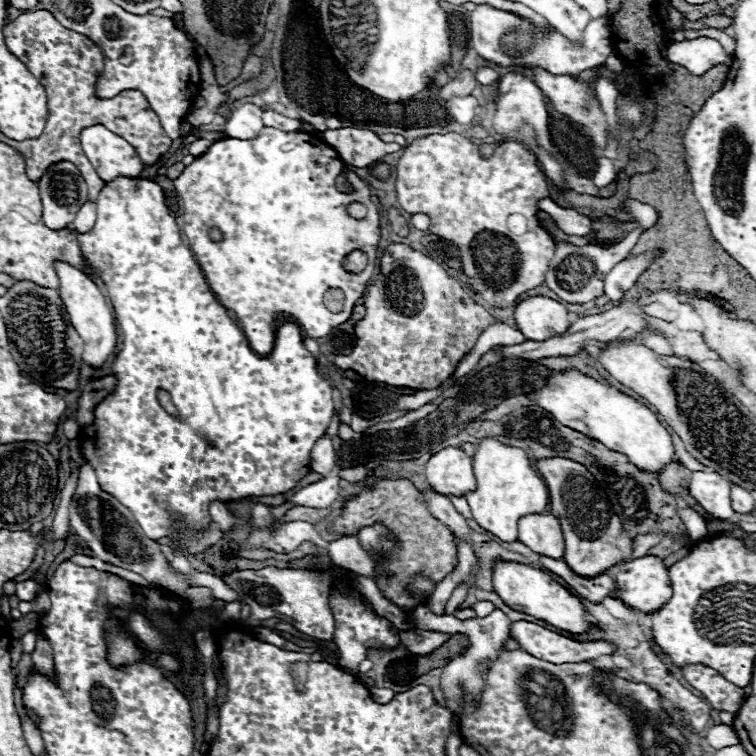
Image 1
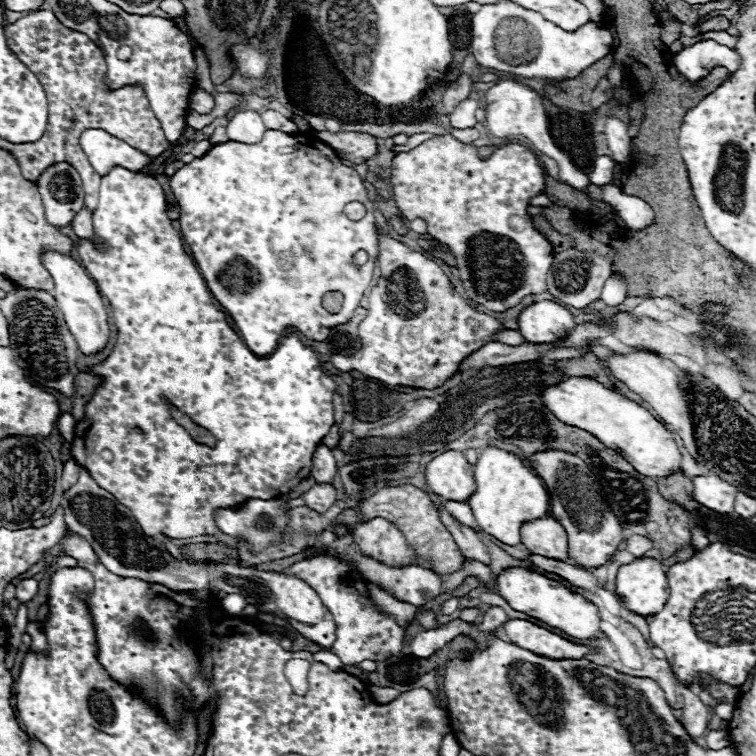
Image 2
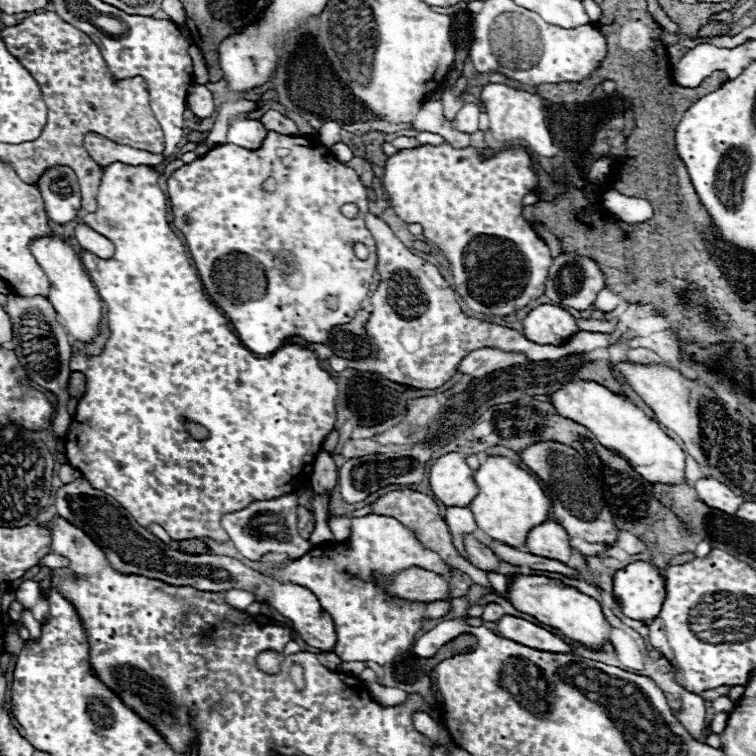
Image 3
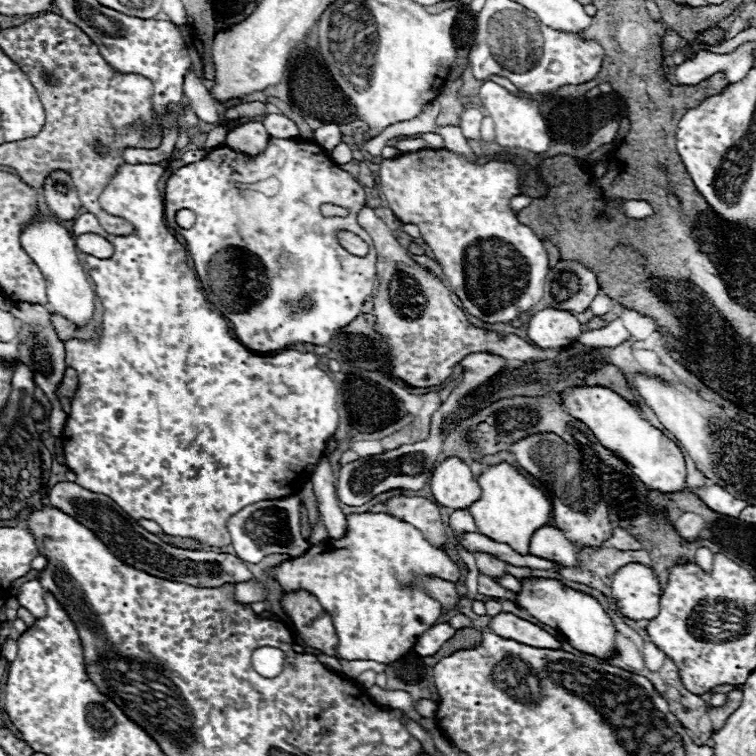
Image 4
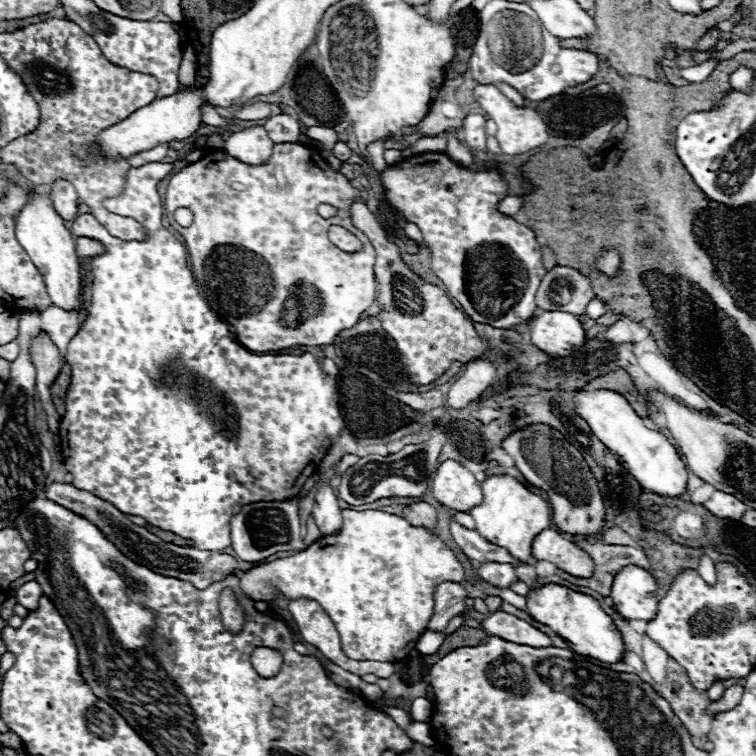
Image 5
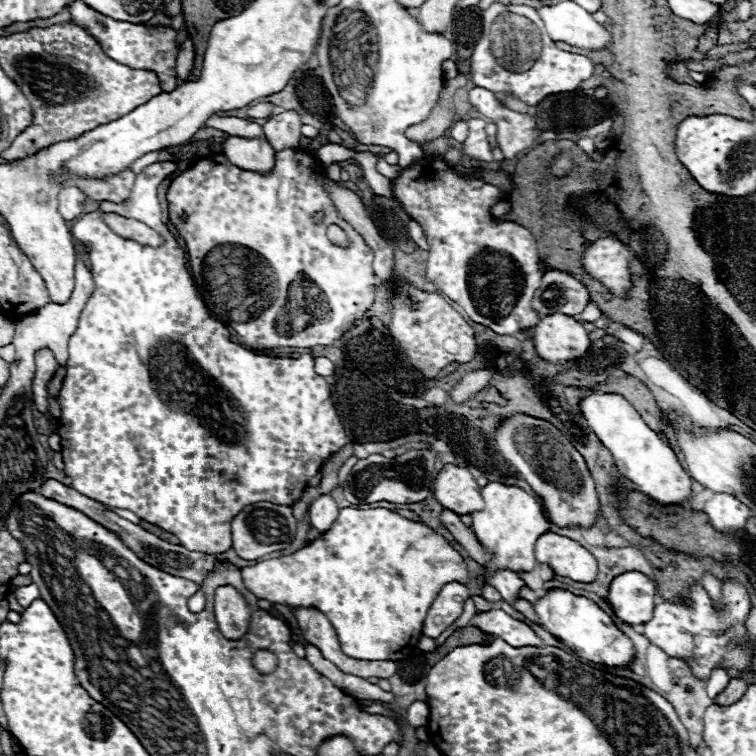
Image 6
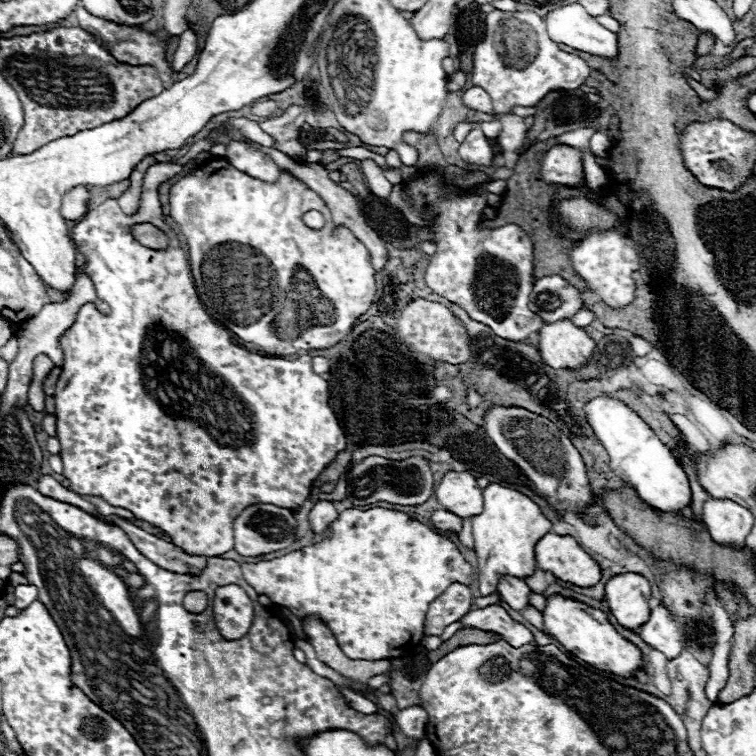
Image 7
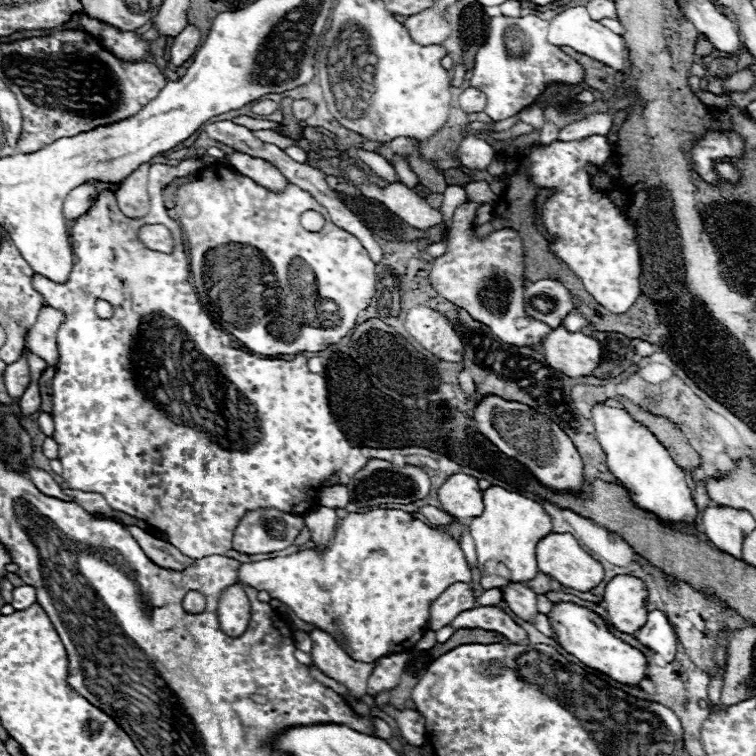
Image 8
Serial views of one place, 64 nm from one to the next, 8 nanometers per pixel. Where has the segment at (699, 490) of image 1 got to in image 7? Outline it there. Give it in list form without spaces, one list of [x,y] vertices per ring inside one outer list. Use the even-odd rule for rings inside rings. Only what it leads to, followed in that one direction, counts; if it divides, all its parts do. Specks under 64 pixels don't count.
[[[728,498],[706,500],[702,520],[718,544],[734,544],[736,548],[744,546],[744,538],[754,526],[752,512]]]

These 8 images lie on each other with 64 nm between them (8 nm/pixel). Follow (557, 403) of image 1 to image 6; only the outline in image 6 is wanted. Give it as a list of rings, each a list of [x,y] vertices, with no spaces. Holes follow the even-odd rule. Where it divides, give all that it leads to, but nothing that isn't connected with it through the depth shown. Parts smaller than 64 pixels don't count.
[[[592,392],[580,400],[580,412],[600,442],[612,452],[618,470],[632,480],[640,492],[658,500],[660,504],[684,504],[690,498],[690,476],[682,468],[674,450],[658,432],[646,426],[646,422],[624,396]]]

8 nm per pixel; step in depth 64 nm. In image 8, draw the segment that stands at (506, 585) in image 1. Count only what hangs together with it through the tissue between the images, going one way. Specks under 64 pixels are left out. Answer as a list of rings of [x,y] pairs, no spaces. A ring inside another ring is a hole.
[[[556,602],[548,614],[550,626],[556,632],[558,644],[572,656],[576,656],[586,666],[604,672],[606,676],[622,682],[622,684],[640,684],[646,676],[646,658],[640,650],[616,638],[606,626],[604,618],[592,612],[590,608],[572,604],[572,602]]]

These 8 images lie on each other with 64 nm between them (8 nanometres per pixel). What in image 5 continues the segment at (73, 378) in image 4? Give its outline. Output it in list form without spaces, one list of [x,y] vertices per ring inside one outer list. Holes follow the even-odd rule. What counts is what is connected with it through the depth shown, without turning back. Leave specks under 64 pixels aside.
[[[68,364],[62,366],[62,372],[60,376],[56,378],[56,382],[52,384],[52,400],[54,400],[54,406],[58,410],[58,414],[64,414],[66,412],[66,406],[64,406],[64,398],[66,398],[66,392],[68,392],[68,386],[70,386],[70,376],[72,376],[72,370]]]

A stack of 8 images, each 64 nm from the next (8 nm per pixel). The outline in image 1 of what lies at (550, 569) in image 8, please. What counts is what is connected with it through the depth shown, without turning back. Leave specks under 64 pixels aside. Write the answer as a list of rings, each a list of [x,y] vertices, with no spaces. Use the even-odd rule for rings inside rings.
[[[548,512],[526,514],[524,518],[520,518],[518,540],[536,554],[548,558],[564,556],[564,536],[560,530],[560,522]]]

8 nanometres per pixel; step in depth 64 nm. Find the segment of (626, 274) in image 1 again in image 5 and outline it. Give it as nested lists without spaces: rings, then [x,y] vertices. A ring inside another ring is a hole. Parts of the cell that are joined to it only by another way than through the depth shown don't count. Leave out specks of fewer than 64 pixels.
[[[594,298],[590,304],[588,304],[588,308],[586,308],[586,314],[590,316],[590,318],[600,318],[602,314],[606,314],[608,312],[608,306],[606,306],[606,302],[602,302],[602,300],[598,300],[598,298]]]

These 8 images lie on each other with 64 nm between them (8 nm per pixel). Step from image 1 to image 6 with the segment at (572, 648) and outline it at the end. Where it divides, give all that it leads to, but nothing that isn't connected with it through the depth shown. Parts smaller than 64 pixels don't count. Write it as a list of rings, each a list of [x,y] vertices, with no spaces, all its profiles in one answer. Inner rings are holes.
[[[504,610],[478,612],[472,618],[474,626],[480,626],[486,634],[494,634],[508,642],[510,646],[544,646],[542,638],[524,622],[508,616]]]

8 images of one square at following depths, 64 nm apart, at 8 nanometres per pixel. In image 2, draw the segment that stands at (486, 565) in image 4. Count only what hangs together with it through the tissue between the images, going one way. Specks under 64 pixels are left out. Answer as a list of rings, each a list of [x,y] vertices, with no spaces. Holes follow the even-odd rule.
[[[442,502],[442,504],[436,504],[436,510],[438,510],[438,514],[440,514],[440,520],[444,522],[444,526],[448,526],[452,538],[454,538],[456,544],[460,546],[462,554],[464,554],[464,556],[470,556],[470,558],[474,558],[474,560],[480,560],[482,564],[488,564],[488,562],[490,562],[490,556],[488,556],[488,552],[486,552],[486,546],[480,542],[478,534],[476,534],[472,528],[460,524],[460,522],[446,510],[446,504],[444,504],[444,502]]]

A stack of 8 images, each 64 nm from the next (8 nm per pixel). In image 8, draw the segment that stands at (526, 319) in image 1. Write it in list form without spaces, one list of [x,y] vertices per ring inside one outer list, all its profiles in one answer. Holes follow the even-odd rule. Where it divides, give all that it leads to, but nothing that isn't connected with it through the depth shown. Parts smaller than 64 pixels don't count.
[[[562,324],[552,328],[540,344],[546,362],[572,378],[590,376],[600,364],[600,344],[582,332],[568,332]]]

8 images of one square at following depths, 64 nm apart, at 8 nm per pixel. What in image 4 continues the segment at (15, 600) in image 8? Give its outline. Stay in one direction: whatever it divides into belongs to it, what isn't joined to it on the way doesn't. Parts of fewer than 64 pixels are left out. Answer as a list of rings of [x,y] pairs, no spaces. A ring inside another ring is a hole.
[[[30,580],[30,582],[22,584],[18,594],[16,594],[20,606],[30,610],[36,618],[44,618],[46,616],[46,604],[44,604],[42,596],[44,596],[44,588],[40,586],[38,580]]]

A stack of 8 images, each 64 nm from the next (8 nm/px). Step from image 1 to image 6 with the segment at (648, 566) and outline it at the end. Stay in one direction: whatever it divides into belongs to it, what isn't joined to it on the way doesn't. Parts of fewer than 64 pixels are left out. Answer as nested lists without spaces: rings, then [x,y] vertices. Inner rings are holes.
[[[636,570],[616,576],[608,590],[608,602],[614,606],[614,612],[626,624],[648,622],[654,614],[654,582]]]

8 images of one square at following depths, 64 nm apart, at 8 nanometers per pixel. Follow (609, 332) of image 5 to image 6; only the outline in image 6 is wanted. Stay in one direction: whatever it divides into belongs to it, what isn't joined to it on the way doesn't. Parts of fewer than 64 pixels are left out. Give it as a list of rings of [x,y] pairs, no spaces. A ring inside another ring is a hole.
[[[626,326],[619,327],[620,328],[614,332],[614,336],[616,336],[616,338],[620,338],[620,340],[626,344],[636,346],[636,350],[641,350],[644,345],[644,336],[630,328],[626,328]]]

